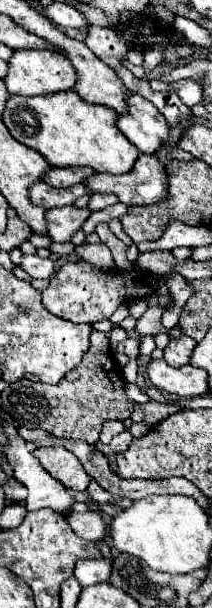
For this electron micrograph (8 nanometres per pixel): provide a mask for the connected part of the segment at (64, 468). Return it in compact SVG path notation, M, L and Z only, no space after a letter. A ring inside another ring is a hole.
M38 448L34 456L40 460L40 464L66 488L70 490L86 490L90 484L90 476L86 470L82 470L82 464L78 458L68 452L66 448Z

